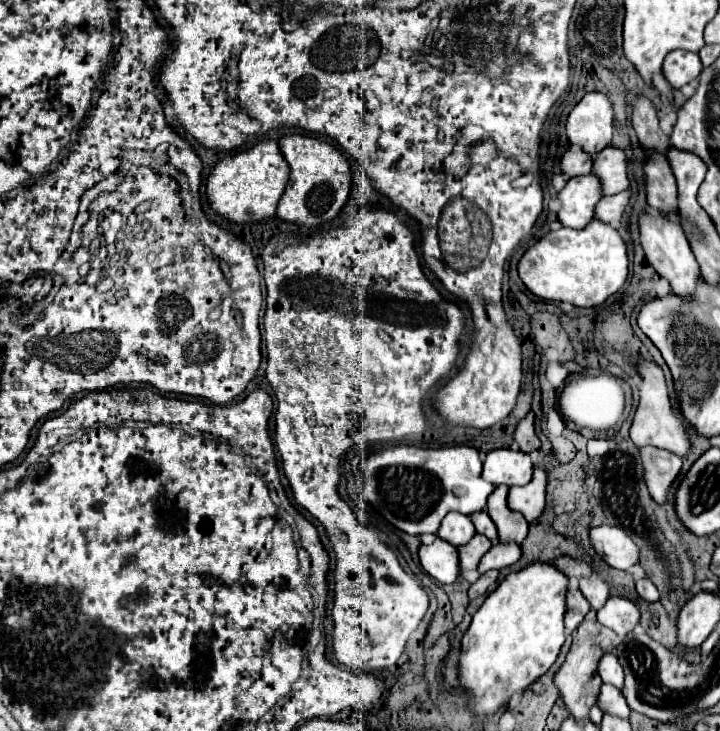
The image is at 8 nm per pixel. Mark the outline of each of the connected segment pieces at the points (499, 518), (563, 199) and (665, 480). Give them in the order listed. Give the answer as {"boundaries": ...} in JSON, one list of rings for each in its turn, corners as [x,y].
{"boundaries":[[[[498,486],[490,494],[490,500],[486,504],[486,512],[492,516],[492,520],[498,528],[498,542],[504,542],[504,544],[514,542],[520,546],[528,534],[528,522],[522,518],[522,514],[512,512],[508,508],[506,496],[508,496],[508,488]]],[[[594,174],[576,176],[558,192],[560,210],[558,220],[568,228],[584,228],[594,218],[594,206],[602,198],[600,180]]],[[[640,448],[640,456],[642,456],[646,486],[652,498],[658,504],[664,504],[666,494],[670,492],[670,486],[680,472],[682,460],[662,448]]]]}

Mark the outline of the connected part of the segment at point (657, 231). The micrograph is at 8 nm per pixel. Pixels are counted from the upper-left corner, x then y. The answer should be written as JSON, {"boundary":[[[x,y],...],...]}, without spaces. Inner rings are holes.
{"boundary":[[[652,208],[638,214],[638,230],[640,230],[640,244],[644,248],[646,260],[654,266],[654,270],[664,276],[672,290],[678,296],[690,296],[696,290],[696,282],[700,276],[700,266],[690,250],[690,244],[676,220],[666,220],[664,216],[658,216]]]}

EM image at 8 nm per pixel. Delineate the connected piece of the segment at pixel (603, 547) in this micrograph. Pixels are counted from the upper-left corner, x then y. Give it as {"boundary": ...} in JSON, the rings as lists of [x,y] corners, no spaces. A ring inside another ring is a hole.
{"boundary":[[[594,526],[588,530],[588,538],[596,554],[612,568],[630,570],[638,564],[638,548],[632,538],[616,526]]]}

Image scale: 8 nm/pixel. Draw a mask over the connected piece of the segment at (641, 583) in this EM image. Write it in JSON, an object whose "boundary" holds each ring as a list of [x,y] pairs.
{"boundary":[[[642,578],[636,582],[636,592],[640,594],[640,598],[644,598],[646,602],[656,602],[658,600],[658,590],[656,586],[648,580],[648,578]]]}

